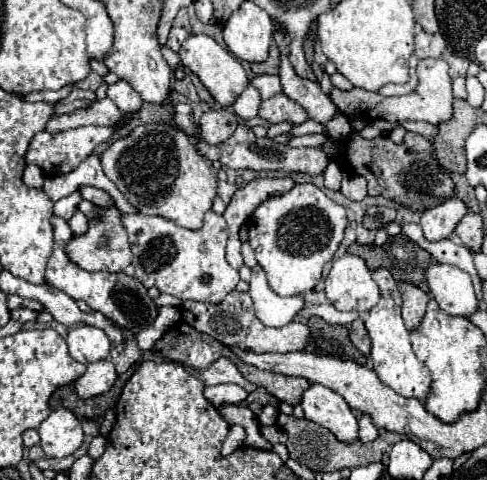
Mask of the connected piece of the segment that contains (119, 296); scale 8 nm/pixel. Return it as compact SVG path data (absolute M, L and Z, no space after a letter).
M52 216L50 222L54 226L54 250L46 268L46 284L66 292L74 300L84 300L92 310L102 312L106 318L110 318L122 328L128 328L132 334L138 334L140 330L150 326L150 322L154 322L158 314L158 308L148 298L146 294L148 290L142 286L142 282L138 282L138 278L126 276L124 272L86 272L78 268L74 262L66 258L66 252L64 252L66 242L72 238L72 230L68 222L60 216Z

